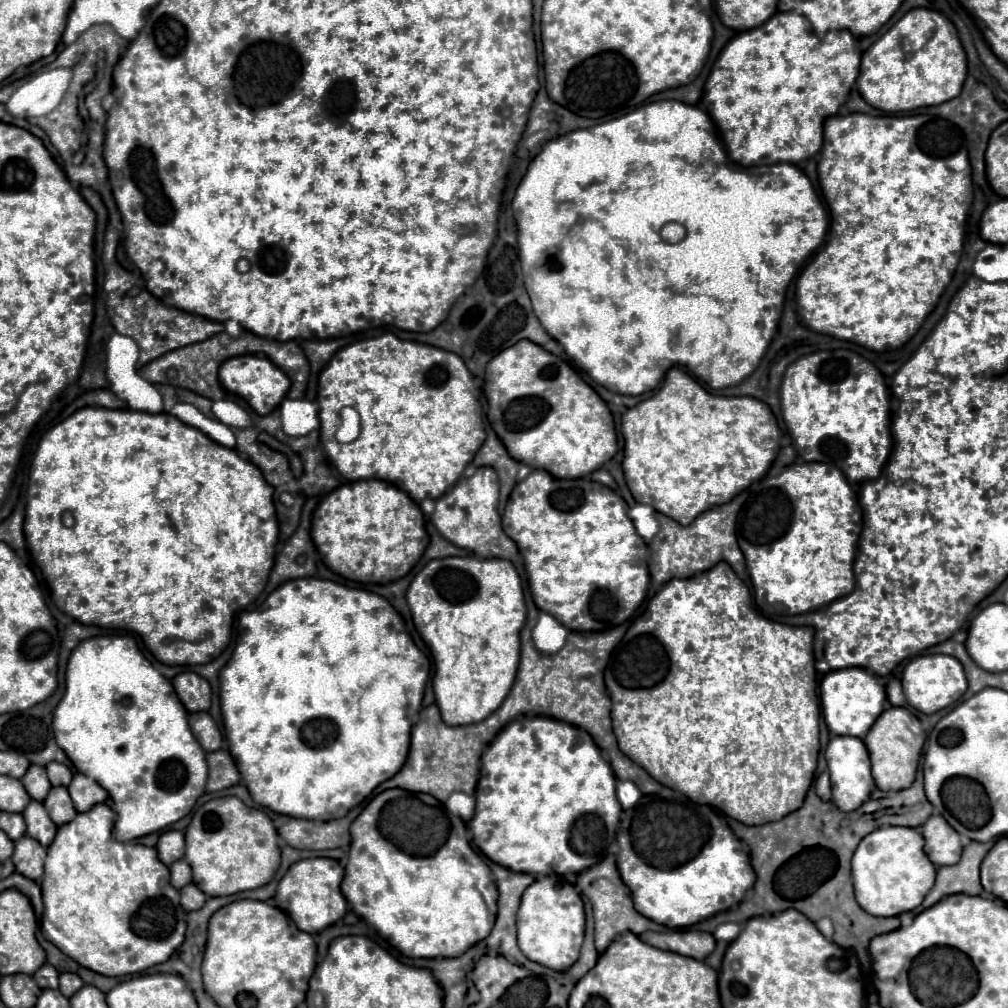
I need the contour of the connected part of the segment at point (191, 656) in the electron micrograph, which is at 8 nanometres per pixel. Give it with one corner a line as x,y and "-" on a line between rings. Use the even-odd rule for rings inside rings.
83,407
75,411
71,417
49,429
45,437
42,437
31,465
27,499
27,515
23,526
27,547
33,561
41,563
41,571
47,577
49,587
53,587
57,607
67,615
73,615
73,619
77,619
83,625
139,633
139,637
155,655
155,659
165,665
199,665
219,657
229,643
231,625
235,623
235,617
241,609
245,609
259,597
273,567
279,526
273,507
271,485
263,481
259,467
255,467
251,461
241,459
233,449
217,445
205,433
181,423
171,413
153,415
105,407
-
67,511
75,519
73,527
65,527
61,521
61,515

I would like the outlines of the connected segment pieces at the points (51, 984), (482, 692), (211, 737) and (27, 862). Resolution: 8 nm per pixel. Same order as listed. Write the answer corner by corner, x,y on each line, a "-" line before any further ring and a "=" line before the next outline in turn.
45,963
45,965
33,975
35,983
37,983
41,989
57,989
57,977
59,977
59,973
57,973
55,967
49,965
49,963
=
497,557
433,559
411,581
407,603
435,663
433,691
443,721
469,725
487,719
507,697
519,665
519,633
527,609
513,563
=
191,713
189,715
189,725
191,731
195,733
197,741
201,743
201,747
205,751
217,751
223,745
223,737
215,725
215,721
211,719
209,713
=
25,835
19,841
15,841
15,853
11,859
17,873
21,873
27,879
39,881
43,877
45,855
45,847
41,847
39,841

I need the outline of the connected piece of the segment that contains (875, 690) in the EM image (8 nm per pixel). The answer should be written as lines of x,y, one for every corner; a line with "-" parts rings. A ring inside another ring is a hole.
859,667
851,669
839,669
829,671
821,681
821,707
823,707
823,719
833,735
853,735
863,739
875,719
885,709
885,687
881,681

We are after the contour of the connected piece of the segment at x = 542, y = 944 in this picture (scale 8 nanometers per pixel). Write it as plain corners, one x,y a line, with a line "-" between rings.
547,875
525,889
517,913
517,941
527,959
555,971
565,971
579,959
584,934
584,903
571,883
559,875

